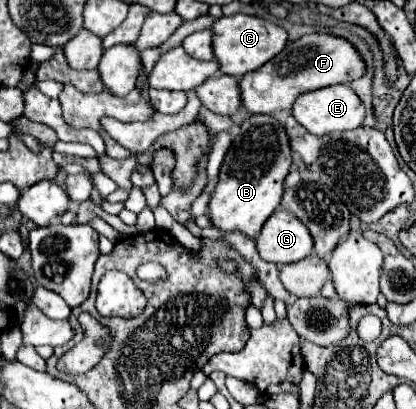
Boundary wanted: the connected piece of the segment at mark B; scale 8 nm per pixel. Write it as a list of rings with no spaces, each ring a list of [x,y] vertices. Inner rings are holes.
[[[255,114],[249,120],[245,120],[241,124],[241,132],[235,136],[225,162],[221,166],[221,174],[219,174],[219,182],[215,186],[215,192],[211,194],[207,212],[211,218],[211,224],[221,230],[221,232],[241,232],[247,238],[255,240],[261,226],[265,224],[265,220],[275,212],[275,208],[281,202],[283,196],[283,180],[291,170],[291,148],[289,148],[289,140],[285,134],[285,128],[267,114]]]

